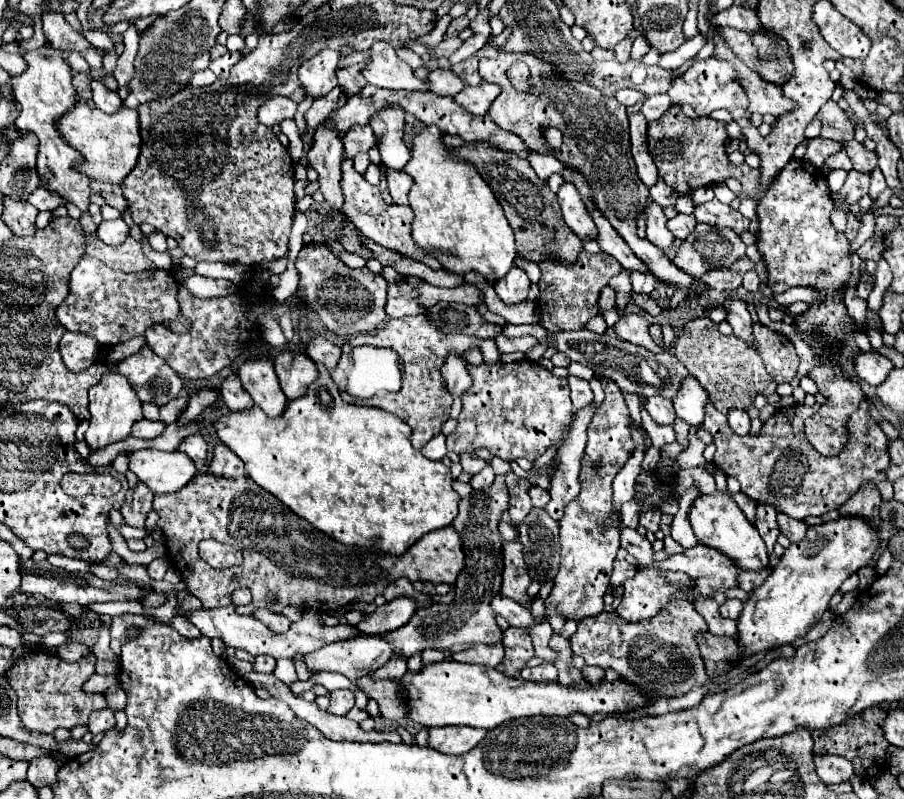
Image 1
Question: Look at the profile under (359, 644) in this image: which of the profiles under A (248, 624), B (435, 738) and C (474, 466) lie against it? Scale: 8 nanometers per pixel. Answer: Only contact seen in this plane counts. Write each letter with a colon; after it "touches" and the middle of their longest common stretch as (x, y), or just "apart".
A: touches (333, 643)
B: apart
C: apart

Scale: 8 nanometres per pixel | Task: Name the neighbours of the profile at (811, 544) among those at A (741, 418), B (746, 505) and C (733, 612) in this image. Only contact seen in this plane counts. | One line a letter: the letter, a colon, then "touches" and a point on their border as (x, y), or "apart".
A: apart
B: apart
C: touches (740, 612)

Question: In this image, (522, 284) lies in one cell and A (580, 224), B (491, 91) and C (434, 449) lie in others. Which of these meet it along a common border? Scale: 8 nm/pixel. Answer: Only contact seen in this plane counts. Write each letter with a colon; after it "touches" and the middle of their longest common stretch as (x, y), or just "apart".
A: apart
B: apart
C: apart

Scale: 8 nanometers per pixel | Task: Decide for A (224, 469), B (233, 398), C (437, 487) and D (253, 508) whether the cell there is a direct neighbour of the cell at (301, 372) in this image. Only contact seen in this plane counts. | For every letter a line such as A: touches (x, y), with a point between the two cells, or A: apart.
A: apart
B: apart
C: touches (308, 387)
D: apart

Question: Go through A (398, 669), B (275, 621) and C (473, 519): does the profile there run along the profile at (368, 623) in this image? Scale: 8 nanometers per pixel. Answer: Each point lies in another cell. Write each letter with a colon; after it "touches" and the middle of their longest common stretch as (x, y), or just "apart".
A: apart
B: apart
C: touches (401, 625)

